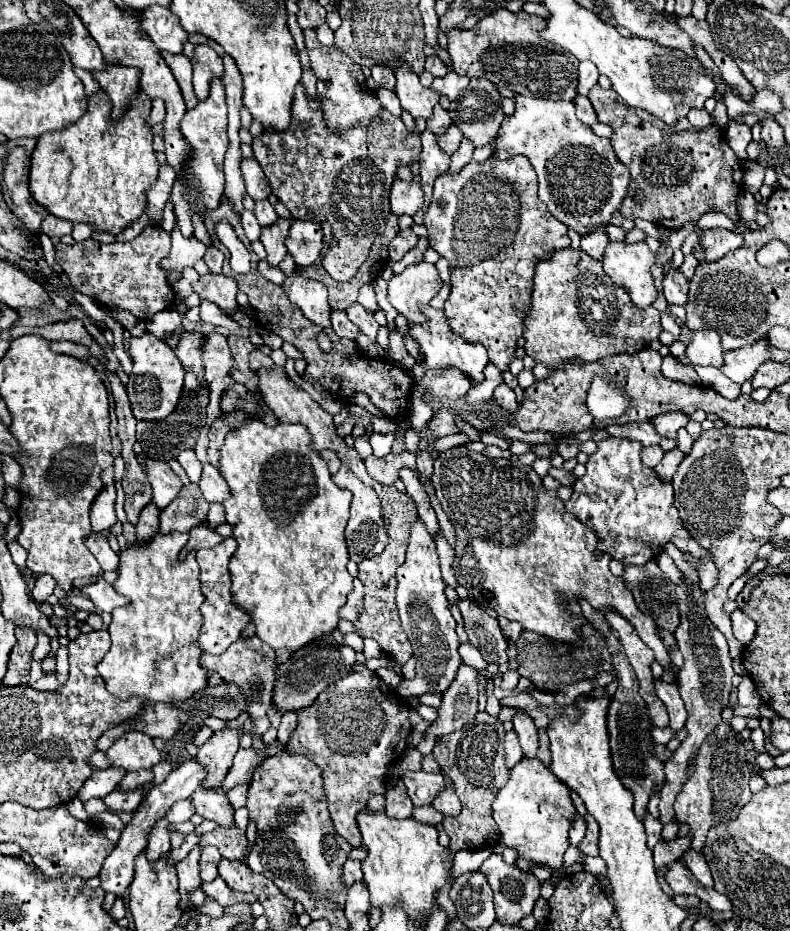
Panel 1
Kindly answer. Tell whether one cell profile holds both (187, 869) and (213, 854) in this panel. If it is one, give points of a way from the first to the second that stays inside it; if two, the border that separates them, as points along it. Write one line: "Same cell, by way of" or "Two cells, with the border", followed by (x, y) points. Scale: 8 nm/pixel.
Two cells, with the border (202, 848), (202, 853), (199, 857), (199, 877), (201, 878), (202, 883)

